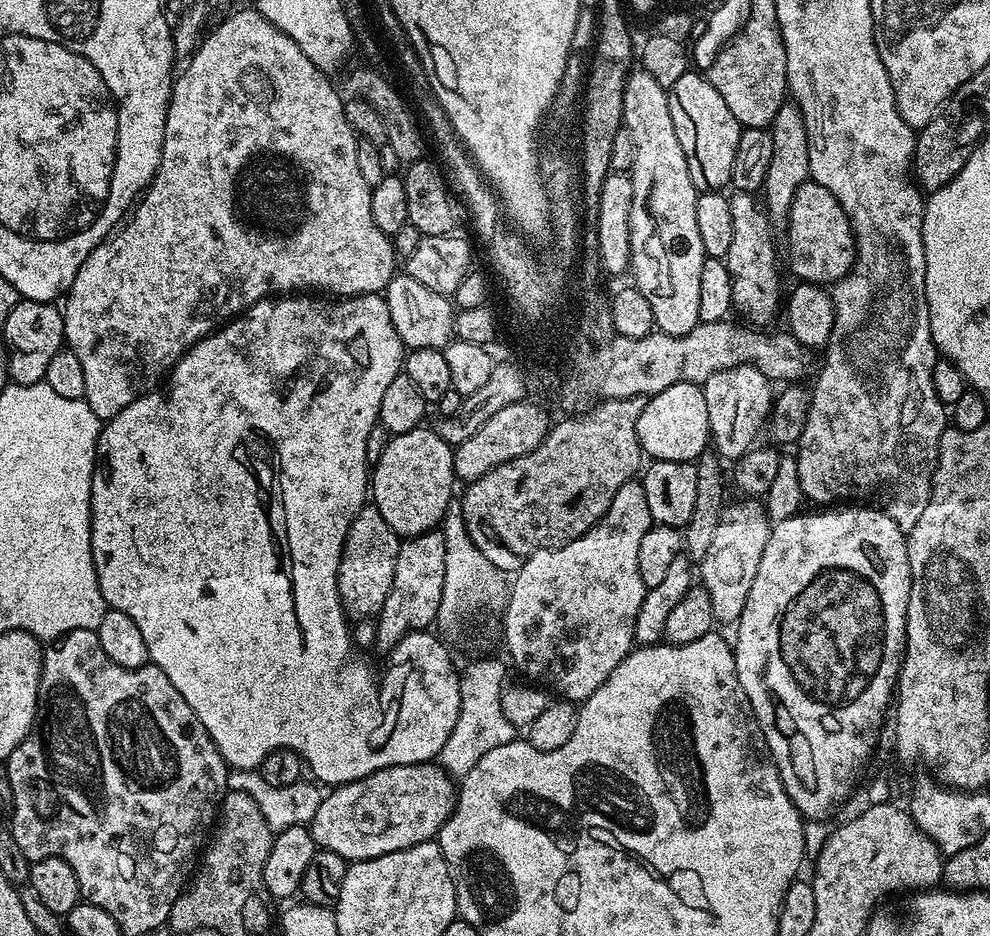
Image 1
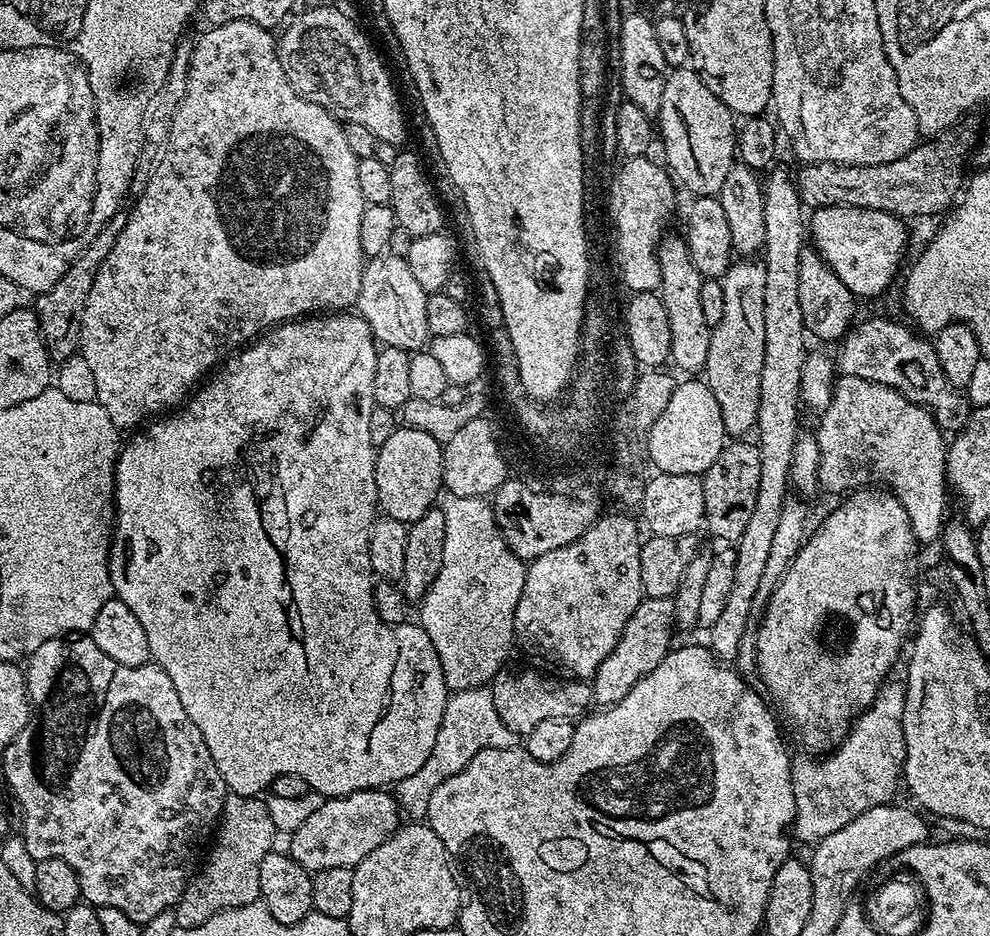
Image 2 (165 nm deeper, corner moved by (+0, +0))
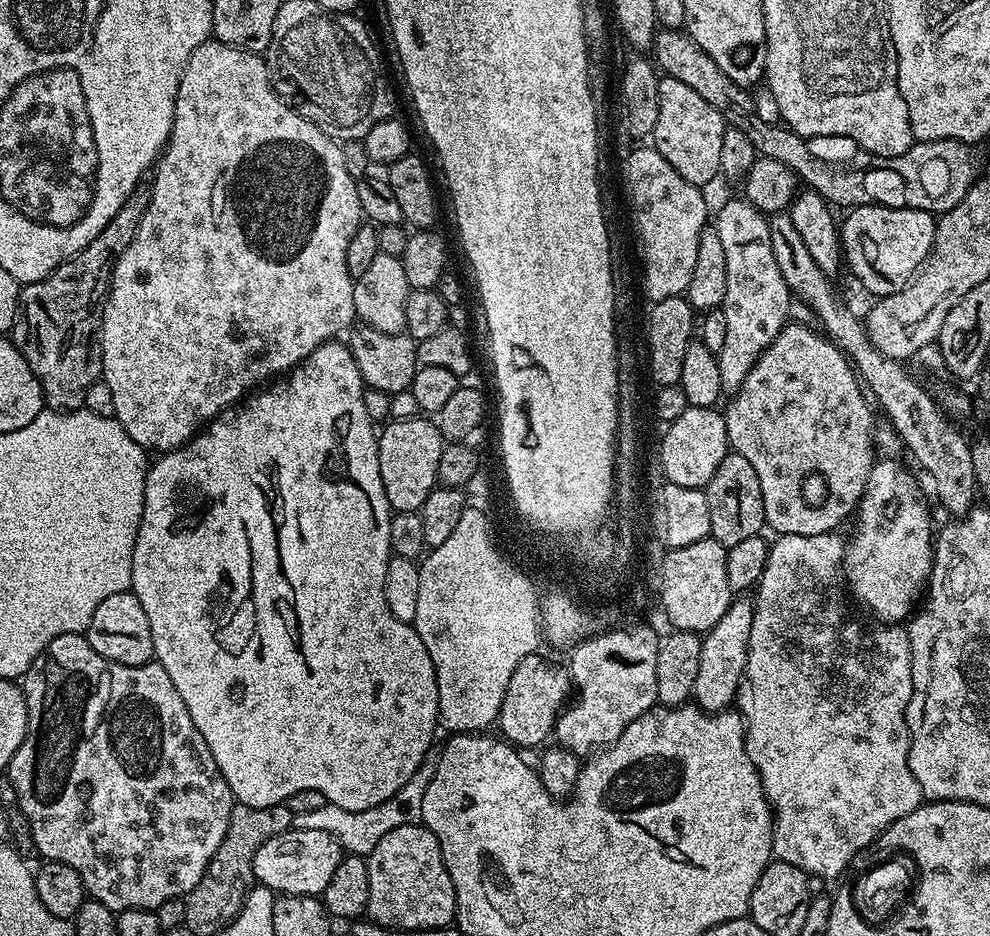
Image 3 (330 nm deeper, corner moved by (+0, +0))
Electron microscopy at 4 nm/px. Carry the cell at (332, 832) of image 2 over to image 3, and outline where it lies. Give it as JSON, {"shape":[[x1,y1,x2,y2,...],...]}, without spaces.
{"shape":[[291,827,287,832,270,838,270,842,262,842,262,846,258,846,252,875,259,887,268,888,273,894,319,897,326,890,326,882,330,882,334,870,338,870,341,858,340,843,330,834,322,830]]}

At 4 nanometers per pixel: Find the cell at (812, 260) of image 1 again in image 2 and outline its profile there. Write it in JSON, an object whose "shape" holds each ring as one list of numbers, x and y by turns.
{"shape":[[839,204,829,208,818,208,810,216,810,240,824,263,842,278,846,290,850,290,857,298,863,296,880,296,892,284,896,271,900,268,900,259,904,256,904,243,908,236,904,233,905,221,899,216,891,216,888,212,866,210,865,208,847,208]]}

